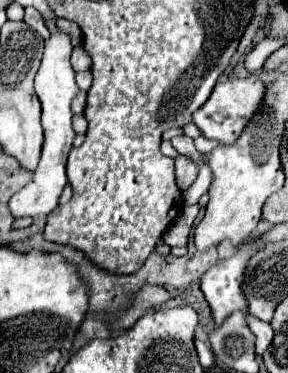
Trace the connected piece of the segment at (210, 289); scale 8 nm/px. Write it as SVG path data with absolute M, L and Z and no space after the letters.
M254 234L238 246L238 252L232 258L214 264L202 276L200 288L212 308L216 326L222 324L224 318L230 316L234 310L248 310L248 300L242 294L242 282L248 260L256 254L258 248L262 248L262 244L258 242L258 234Z

